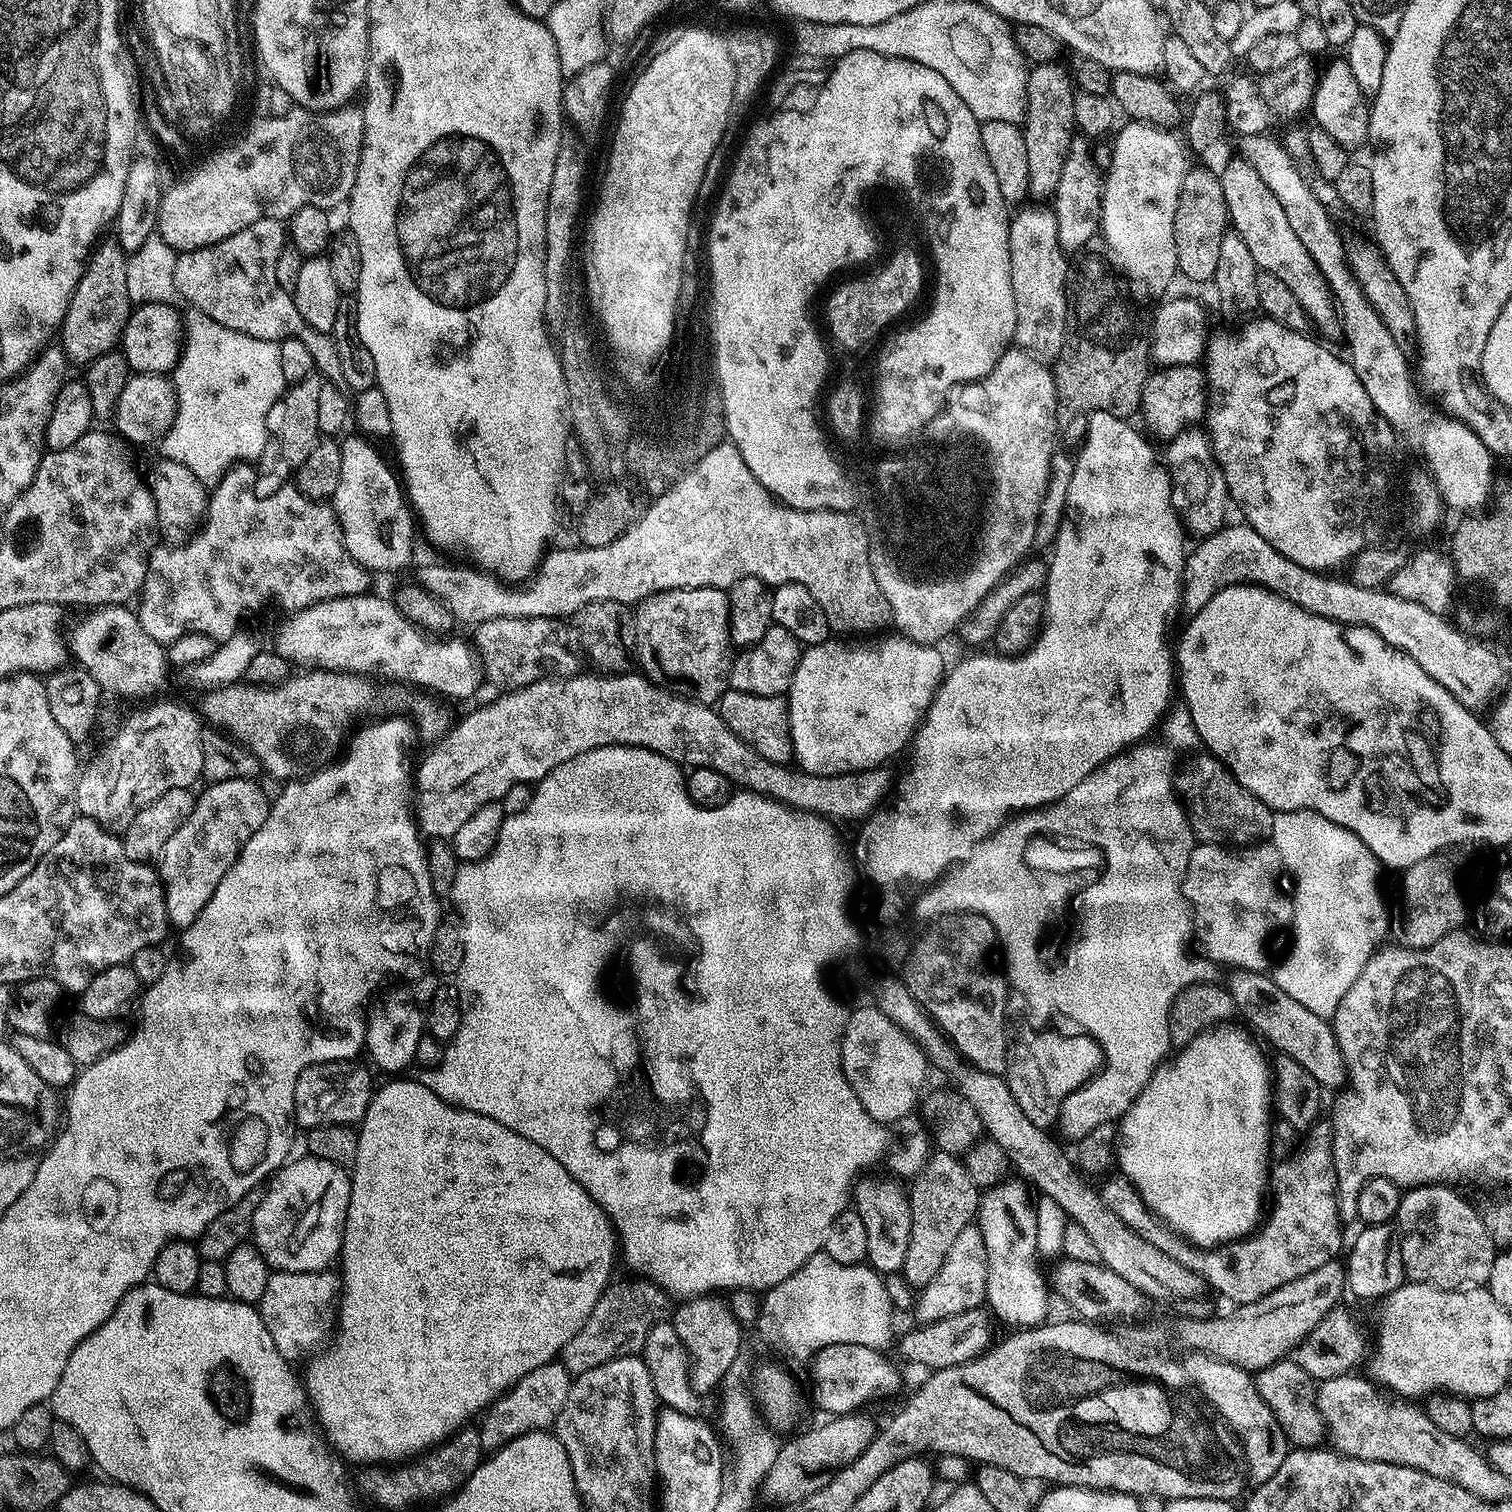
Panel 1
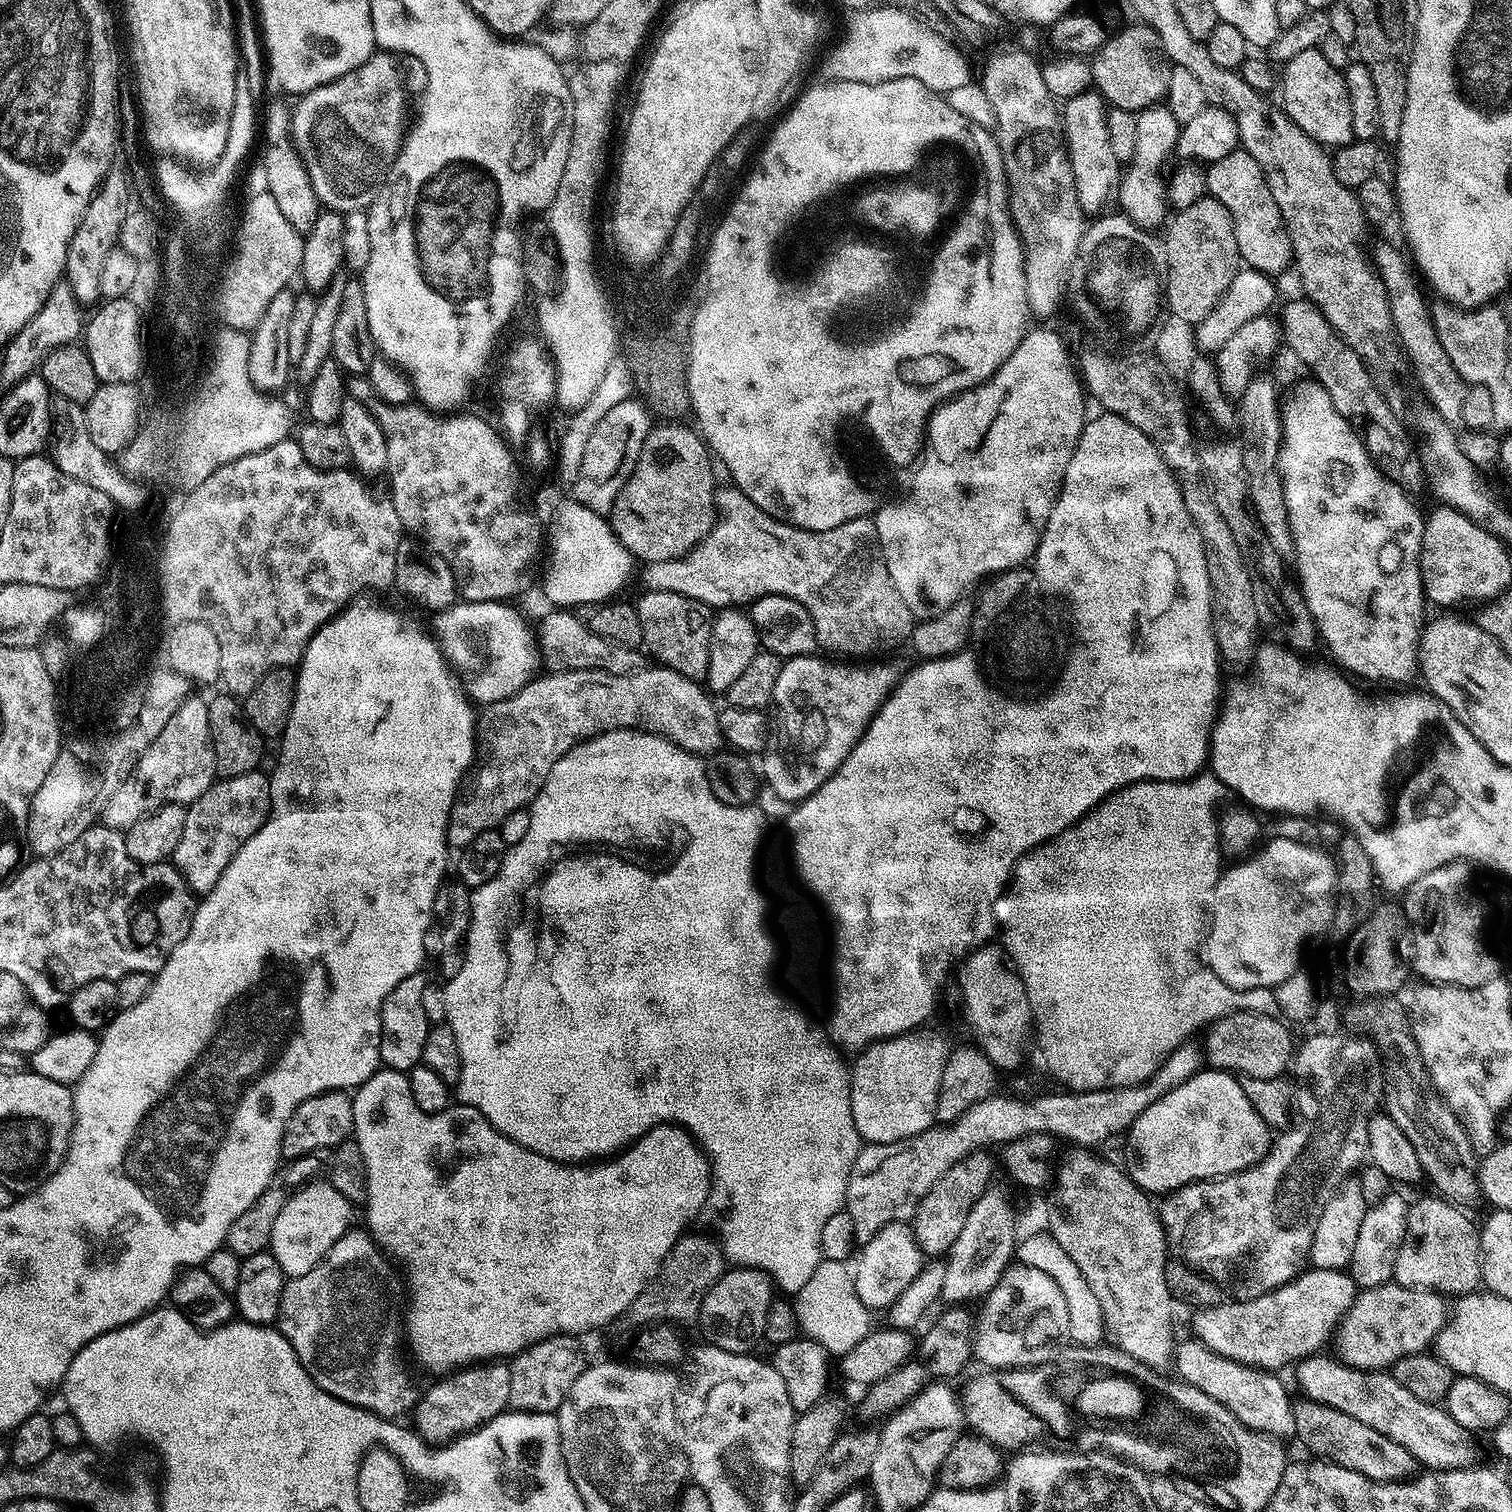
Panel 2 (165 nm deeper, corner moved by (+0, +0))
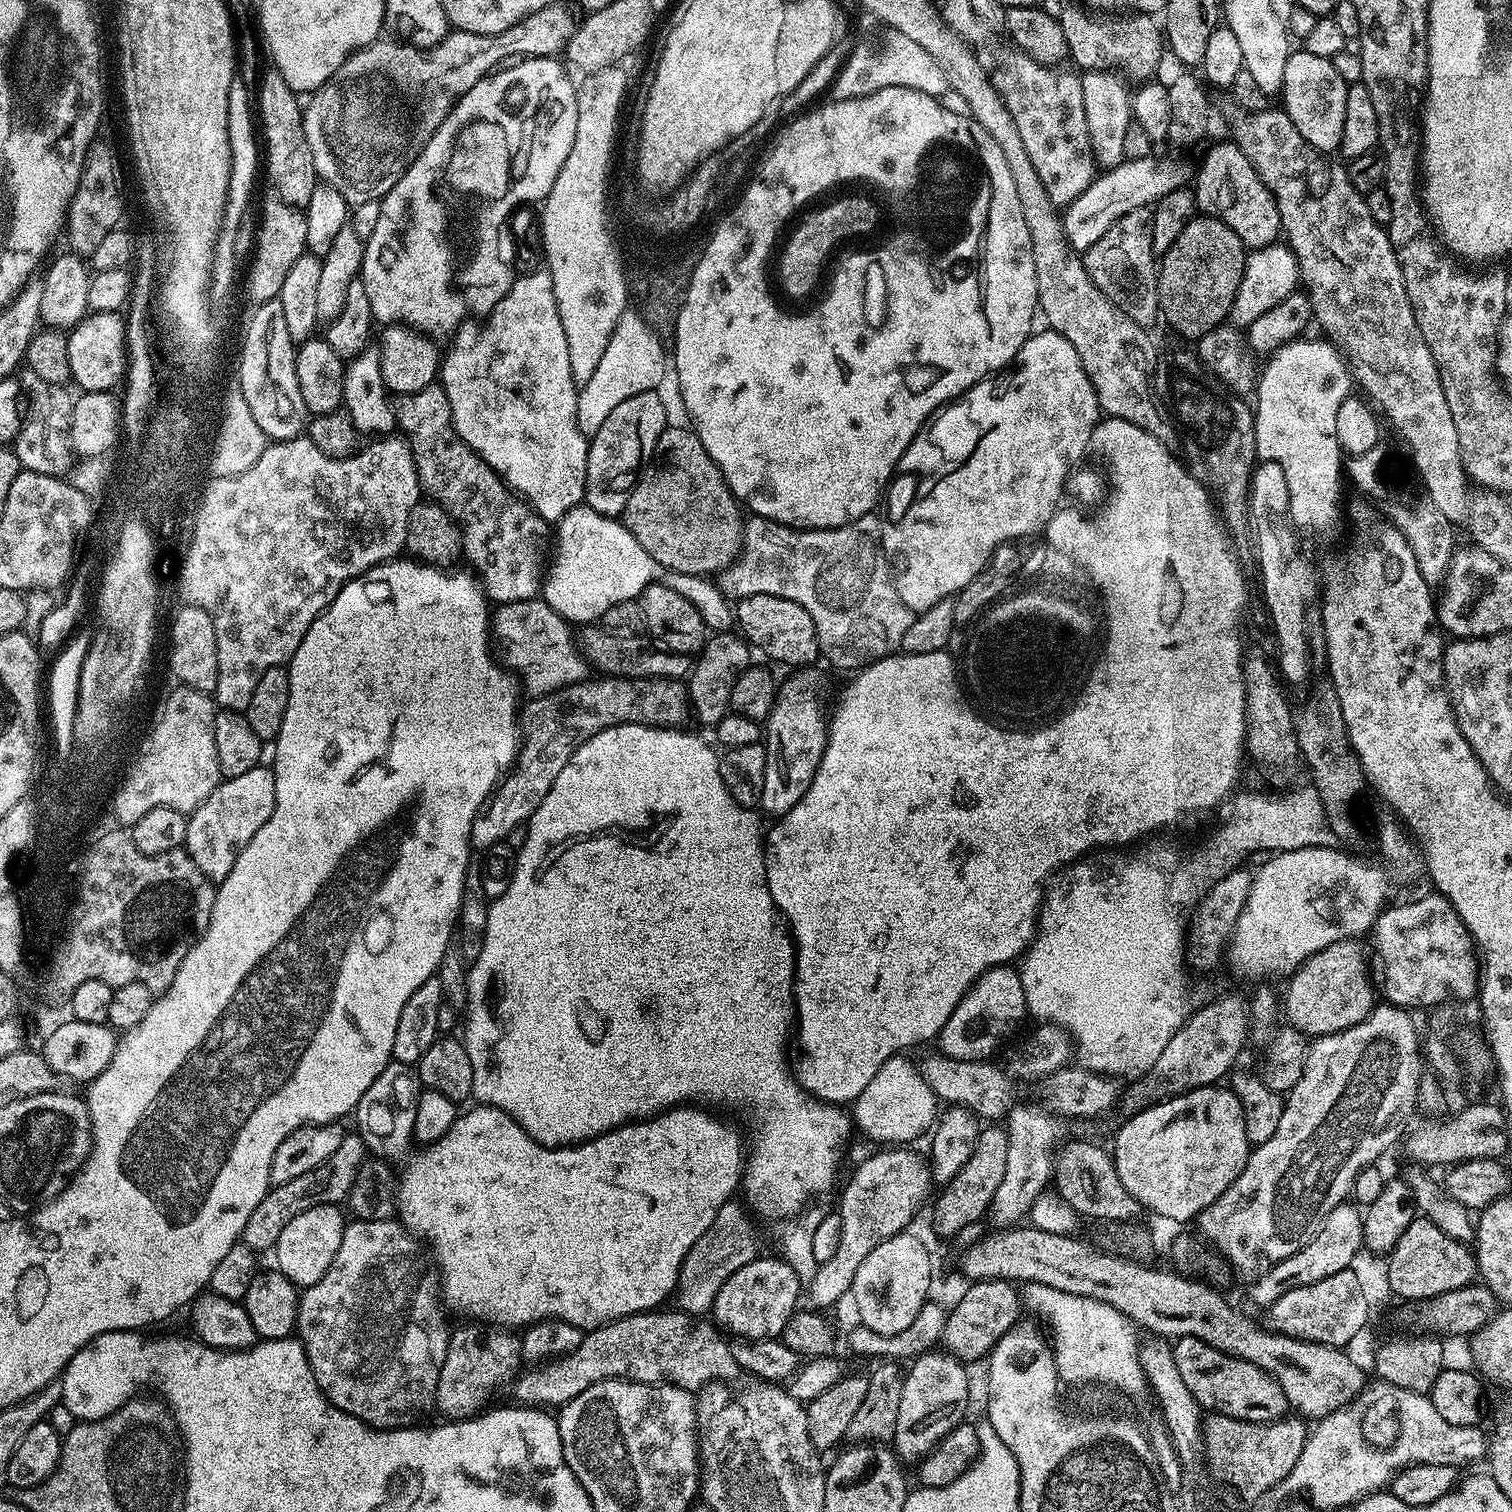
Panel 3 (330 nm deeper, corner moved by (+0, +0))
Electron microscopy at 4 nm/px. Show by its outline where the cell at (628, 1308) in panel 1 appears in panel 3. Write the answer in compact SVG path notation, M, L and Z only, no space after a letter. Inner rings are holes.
M736 1202L724 1204L722 1210L718 1210L718 1218L710 1222L710 1230L706 1230L706 1234L702 1234L702 1238L698 1238L694 1246L690 1246L690 1254L686 1254L682 1262L674 1293L674 1300L680 1303L677 1304L679 1311L698 1317L711 1313L714 1298L718 1290L722 1290L726 1278L742 1270L742 1266L746 1266L751 1260L757 1259L759 1252L756 1251L759 1248L760 1240L756 1237L756 1228L752 1225L751 1218Z

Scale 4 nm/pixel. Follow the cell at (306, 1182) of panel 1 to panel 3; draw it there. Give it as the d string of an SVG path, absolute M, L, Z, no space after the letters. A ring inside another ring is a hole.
M319 1204L310 1206L310 1210L302 1210L298 1218L290 1218L286 1222L282 1234L278 1234L278 1242L274 1249L276 1255L275 1267L290 1282L295 1284L297 1289L303 1290L314 1286L330 1270L334 1262L334 1254L338 1254L338 1246L342 1246L342 1234L346 1217L340 1213L341 1209L334 1204Z

